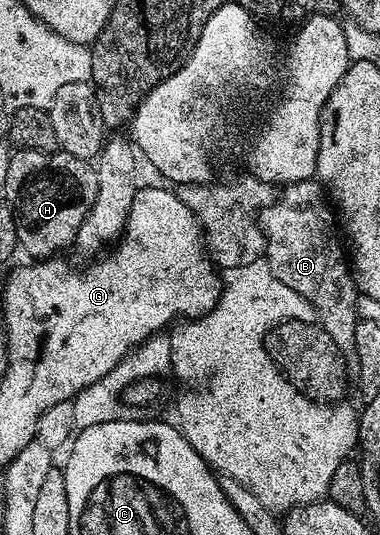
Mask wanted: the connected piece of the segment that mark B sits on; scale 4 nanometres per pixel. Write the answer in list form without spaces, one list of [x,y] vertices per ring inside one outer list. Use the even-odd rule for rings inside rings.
[[[314,179],[285,184],[274,203],[262,210],[260,222],[266,238],[264,259],[272,273],[276,273],[288,289],[296,289],[300,297],[311,303],[317,322],[330,334],[332,341],[336,341],[342,354],[353,356],[356,325],[360,321],[360,292],[348,266],[343,240],[334,236],[336,215],[324,198],[323,188]]]

